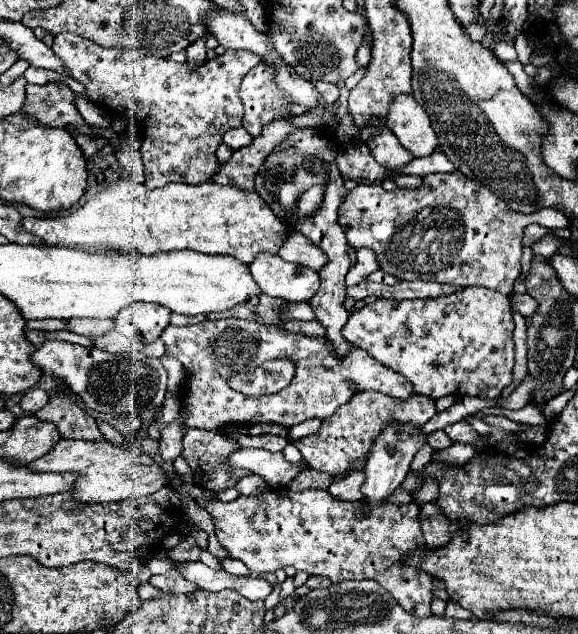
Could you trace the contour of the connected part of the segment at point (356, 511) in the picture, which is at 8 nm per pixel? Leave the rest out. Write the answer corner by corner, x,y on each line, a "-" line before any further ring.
272,488
272,490
262,490
256,496
238,496
232,502
208,500
206,510
214,520
218,542
228,550
230,558
244,562
254,574
266,574
278,568
294,566
296,570
304,570
312,576
322,576
332,582
368,578
380,582
406,612
416,616
432,616
430,612
430,600
434,598
430,584
432,576
428,576
418,568
402,564
404,552
426,546
418,522
420,508
414,502
402,506
386,504
380,508
372,508
370,514
370,508
362,506
360,502
338,502
326,490
292,492
290,488

